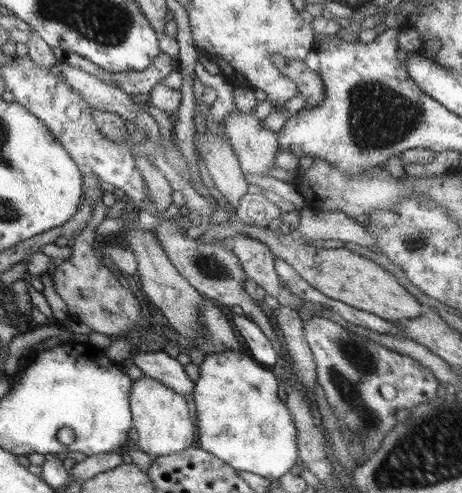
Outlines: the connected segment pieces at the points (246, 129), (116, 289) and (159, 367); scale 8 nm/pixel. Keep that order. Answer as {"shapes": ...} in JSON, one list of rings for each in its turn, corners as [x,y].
{"shapes":[[[[234,109],[225,116],[225,125],[222,126],[224,135],[229,138],[234,152],[237,154],[242,172],[255,175],[268,175],[271,167],[274,167],[274,155],[279,151],[277,132],[266,130],[263,121],[254,113],[245,113],[240,109]]],[[[102,201],[94,205],[91,219],[75,238],[72,255],[57,264],[53,273],[53,282],[56,293],[68,305],[69,315],[77,318],[78,322],[86,324],[92,332],[106,334],[112,339],[120,339],[129,337],[131,333],[143,328],[143,326],[138,328],[138,320],[142,319],[143,315],[142,306],[134,290],[126,290],[114,272],[96,257],[94,238],[98,234],[98,226],[107,218],[108,210],[109,208]]],[[[165,351],[140,352],[134,356],[134,364],[144,375],[159,380],[184,396],[193,391],[195,382],[190,380],[184,365]]]]}

